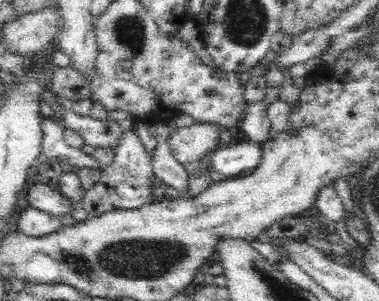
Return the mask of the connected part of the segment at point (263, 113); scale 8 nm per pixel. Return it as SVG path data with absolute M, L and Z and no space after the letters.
M254 102L247 106L240 129L250 143L263 145L272 140L272 123L267 117L267 108L261 102Z

